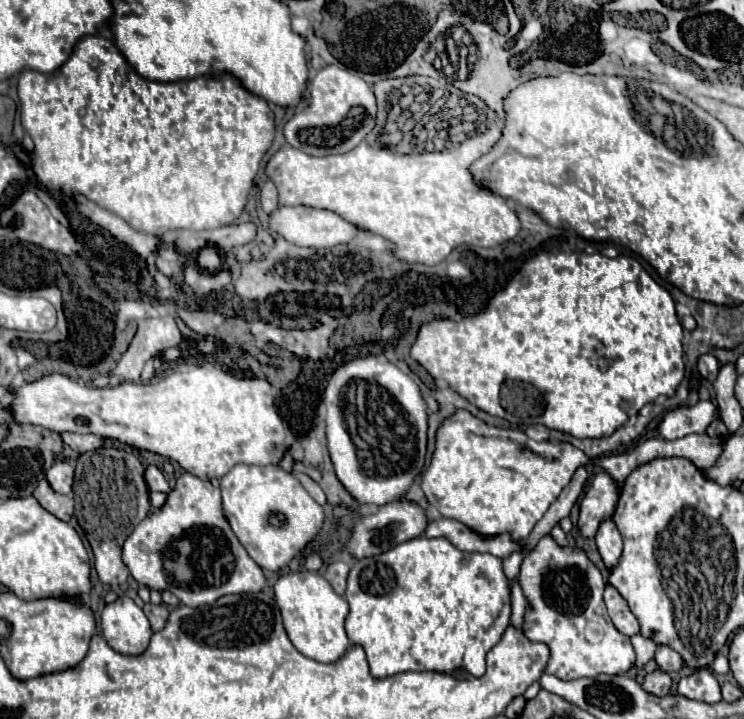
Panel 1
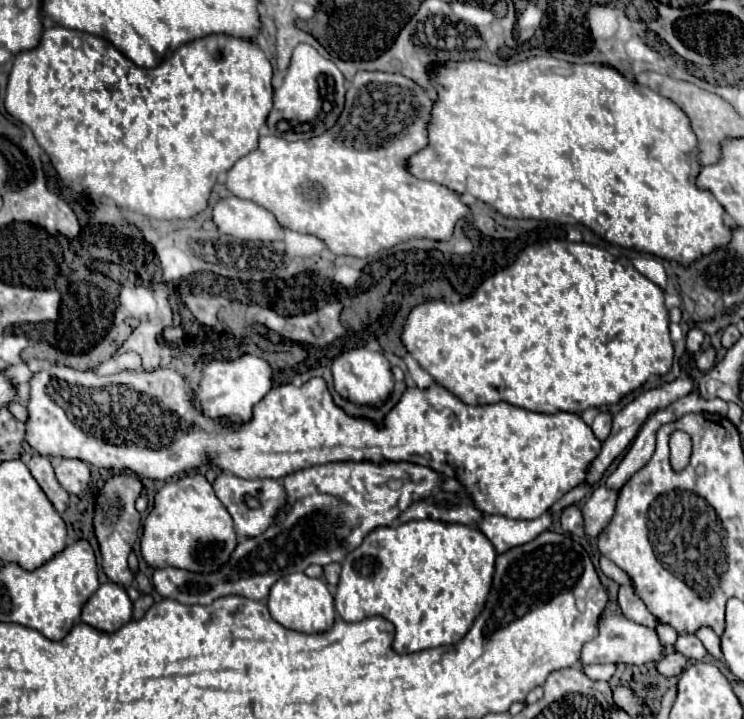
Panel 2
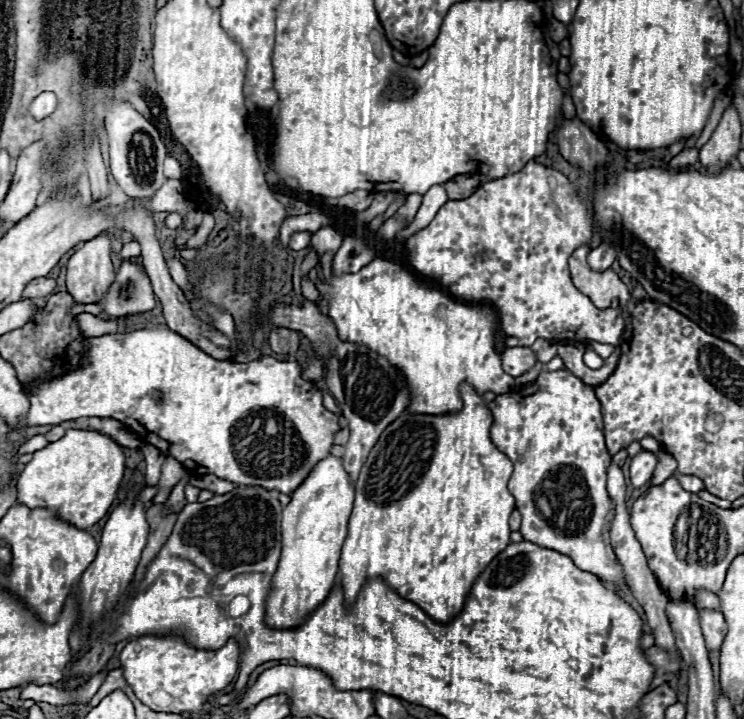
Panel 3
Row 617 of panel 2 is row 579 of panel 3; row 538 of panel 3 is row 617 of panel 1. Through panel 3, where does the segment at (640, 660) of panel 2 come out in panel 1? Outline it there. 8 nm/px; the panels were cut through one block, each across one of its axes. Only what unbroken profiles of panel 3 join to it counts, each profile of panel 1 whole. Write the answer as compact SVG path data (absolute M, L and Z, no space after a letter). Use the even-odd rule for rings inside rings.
M546 534L540 538L540 542L534 546L534 550L530 550L530 554L526 554L526 558L522 560L518 580L524 590L524 596L532 604L524 616L524 632L530 640L548 644L548 648L550 648L550 662L546 666L548 674L554 674L560 680L576 680L582 676L624 674L634 666L636 654L630 644L630 638L620 634L614 628L614 624L606 612L606 604L602 598L604 586L606 586L604 578L602 578L600 570L586 558L586 554L582 550L560 548L552 540L552 536Z

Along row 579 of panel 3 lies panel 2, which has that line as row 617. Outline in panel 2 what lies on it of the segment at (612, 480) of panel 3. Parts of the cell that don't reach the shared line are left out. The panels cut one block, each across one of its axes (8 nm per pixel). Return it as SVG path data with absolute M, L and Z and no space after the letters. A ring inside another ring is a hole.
M620 586L620 590L618 590L618 604L620 604L622 614L628 620L632 620L636 624L642 624L646 628L656 628L658 626L658 620L648 612L648 608L636 596L632 586Z

